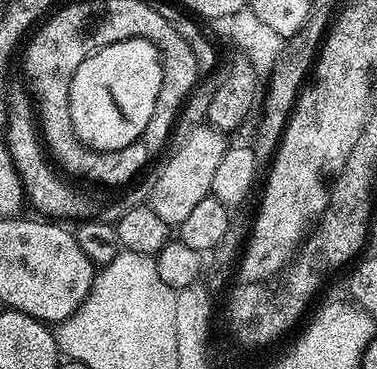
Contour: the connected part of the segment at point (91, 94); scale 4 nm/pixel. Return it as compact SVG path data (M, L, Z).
M144 38L138 40L121 40L117 44L109 44L100 50L94 50L89 57L83 60L82 66L77 68L77 72L71 74L71 79L66 83L65 93L69 100L69 120L75 125L75 130L79 130L79 134L83 134L83 138L87 138L87 142L91 142L91 146L123 146L123 142L129 140L133 135L143 131L143 122L147 122L147 117L151 115L152 109L156 103L158 93L162 84L162 64L160 62L160 51L149 40Z

